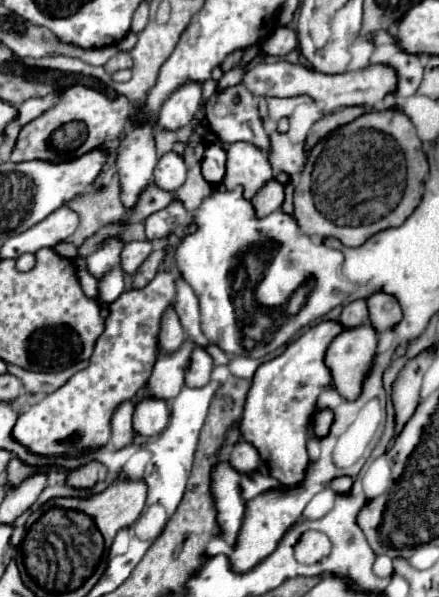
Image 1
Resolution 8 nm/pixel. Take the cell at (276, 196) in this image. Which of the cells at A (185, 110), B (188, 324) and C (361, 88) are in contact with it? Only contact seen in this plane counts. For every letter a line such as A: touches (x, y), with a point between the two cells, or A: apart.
A: apart
B: apart
C: apart

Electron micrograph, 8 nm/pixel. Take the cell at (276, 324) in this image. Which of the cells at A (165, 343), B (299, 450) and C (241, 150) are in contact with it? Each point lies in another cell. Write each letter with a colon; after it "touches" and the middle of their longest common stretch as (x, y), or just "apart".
A: apart
B: touches (302, 331)
C: touches (242, 193)

